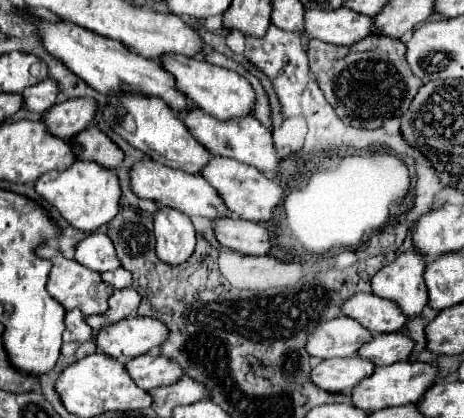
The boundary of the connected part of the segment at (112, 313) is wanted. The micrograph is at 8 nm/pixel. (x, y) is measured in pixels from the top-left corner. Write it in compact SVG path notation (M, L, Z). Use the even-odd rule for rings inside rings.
M136 288L114 290L112 300L108 300L110 310L104 314L106 324L114 324L114 322L120 322L120 320L132 316L136 312L136 308L140 306L140 300L142 300L142 296L136 292Z

